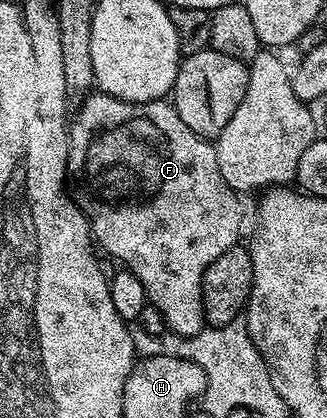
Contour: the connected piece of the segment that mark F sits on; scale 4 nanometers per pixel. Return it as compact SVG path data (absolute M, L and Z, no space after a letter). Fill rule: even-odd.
M94 91L79 105L82 106L78 109L78 118L75 121L73 118L69 122L68 129L74 135L90 133L90 142L86 145L86 170L82 173L82 189L86 192L86 198L81 198L80 204L92 226L92 236L95 242L101 248L103 245L112 256L119 257L123 261L121 264L133 272L136 279L140 279L140 283L146 288L147 302L158 308L160 315L164 315L166 328L171 334L174 332L178 339L196 335L200 330L207 328L204 307L202 306L202 276L204 271L216 259L220 259L220 255L224 255L224 251L228 251L228 247L239 244L238 232L242 229L242 205L238 202L240 197L220 173L215 142L196 135L196 131L192 131L192 127L188 127L188 123L184 123L184 119L180 119L180 115L175 111L173 104L166 99L132 103L131 101L118 101L106 93Z

